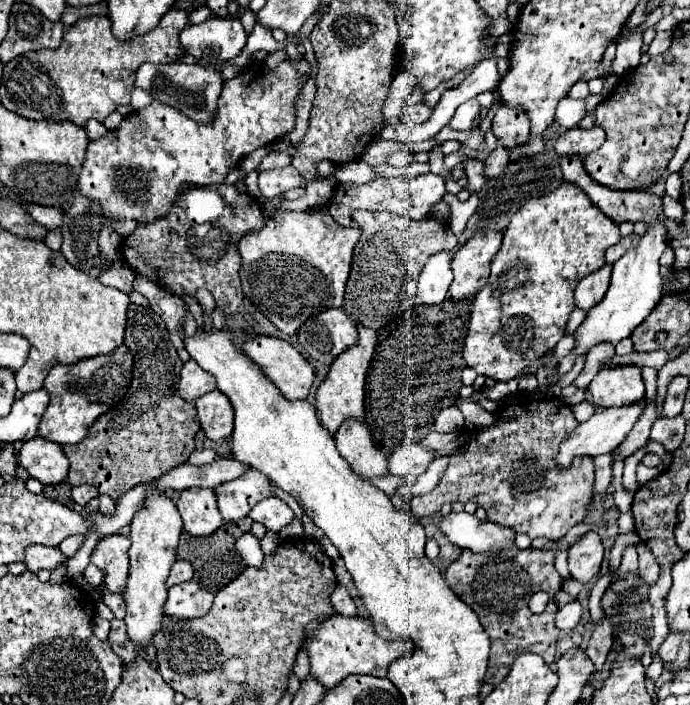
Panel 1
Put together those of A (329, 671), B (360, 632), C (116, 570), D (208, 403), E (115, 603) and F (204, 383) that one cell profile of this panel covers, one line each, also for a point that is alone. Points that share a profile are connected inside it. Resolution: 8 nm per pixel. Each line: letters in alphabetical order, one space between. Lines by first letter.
A B
C
D
E
F

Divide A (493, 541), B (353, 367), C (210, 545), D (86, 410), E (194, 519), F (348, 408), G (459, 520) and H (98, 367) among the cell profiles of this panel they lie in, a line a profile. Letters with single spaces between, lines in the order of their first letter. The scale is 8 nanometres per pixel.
A G
B F
C
D H
E

